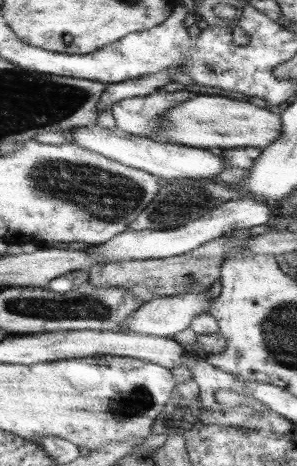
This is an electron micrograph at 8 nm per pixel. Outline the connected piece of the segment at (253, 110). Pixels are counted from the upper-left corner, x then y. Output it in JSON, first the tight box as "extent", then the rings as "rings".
{"extent":[159,95,281,150],"rings":[[[192,95],[186,101],[171,107],[163,113],[159,119],[159,132],[162,133],[166,142],[176,143],[182,146],[204,148],[207,150],[224,150],[238,147],[258,147],[261,150],[268,147],[280,135],[281,123],[279,114],[270,112],[267,108],[260,108],[250,104],[239,97],[213,96],[213,95]]]}

